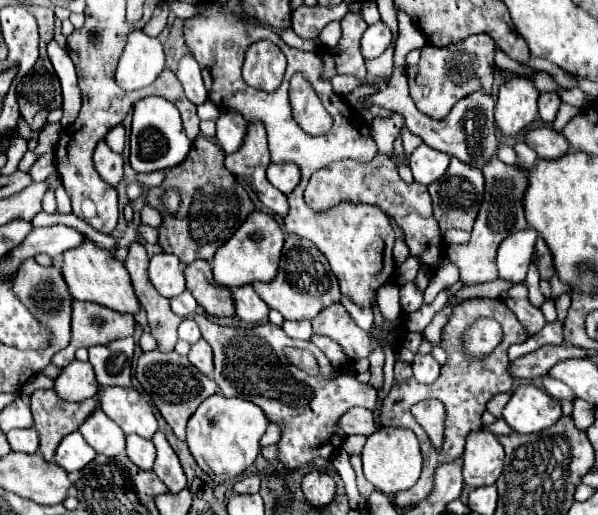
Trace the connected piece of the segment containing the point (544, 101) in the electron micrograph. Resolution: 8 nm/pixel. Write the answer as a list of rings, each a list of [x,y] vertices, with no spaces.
[[[541,93],[539,95],[539,117],[545,121],[545,123],[553,123],[553,119],[557,117],[557,111],[559,111],[559,105],[561,105],[561,99],[557,93]]]

